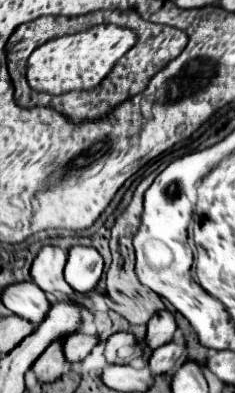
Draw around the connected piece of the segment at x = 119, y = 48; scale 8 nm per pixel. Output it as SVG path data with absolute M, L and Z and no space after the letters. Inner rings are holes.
M96 25L88 31L52 39L28 57L28 83L36 91L52 95L66 93L70 89L92 89L104 75L108 75L114 63L136 43L136 35L130 29L116 25Z

